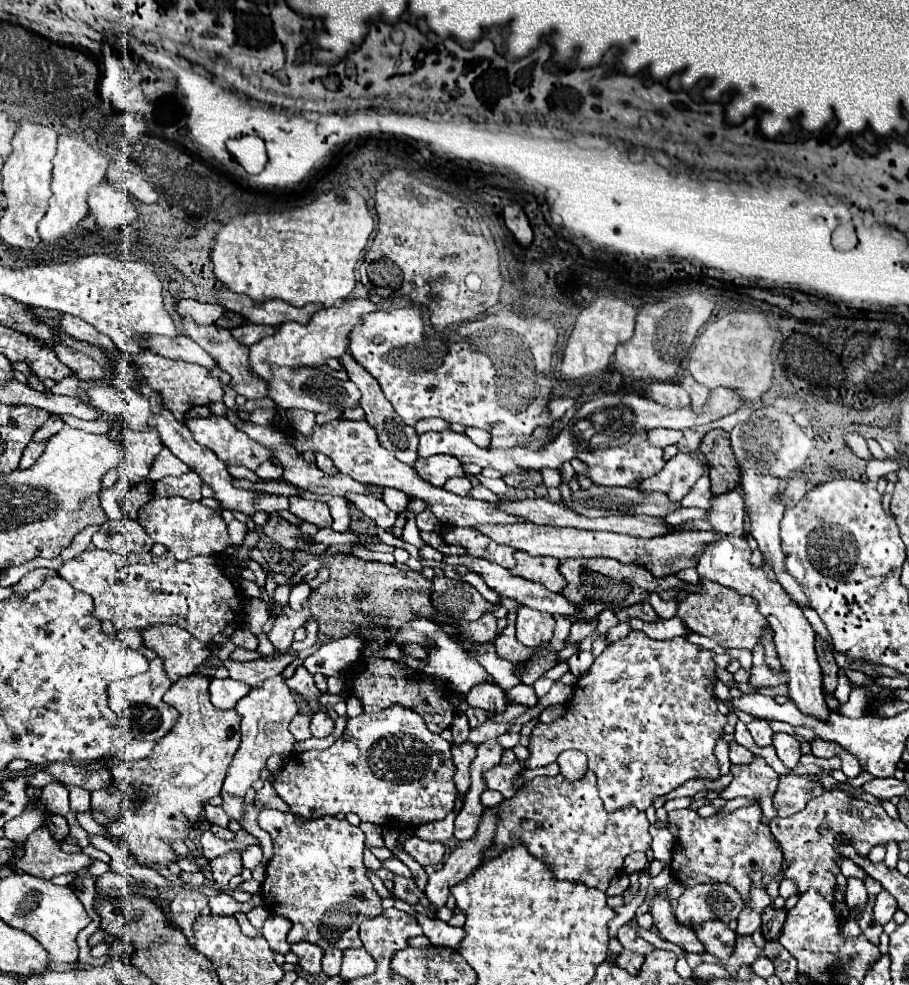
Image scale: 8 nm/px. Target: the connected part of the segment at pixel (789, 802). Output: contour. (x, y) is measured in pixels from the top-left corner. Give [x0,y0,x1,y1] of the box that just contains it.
[775,770,831,816]

